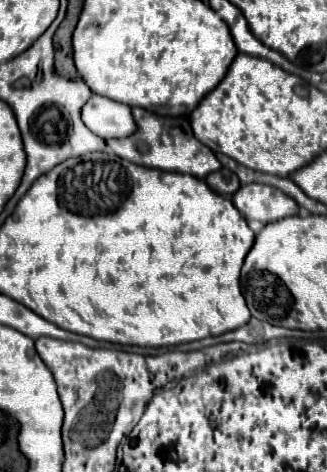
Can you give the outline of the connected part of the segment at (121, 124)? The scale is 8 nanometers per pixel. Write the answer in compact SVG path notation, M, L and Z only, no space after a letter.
M91 95L81 109L81 119L101 139L127 137L137 129L131 107L103 95Z

